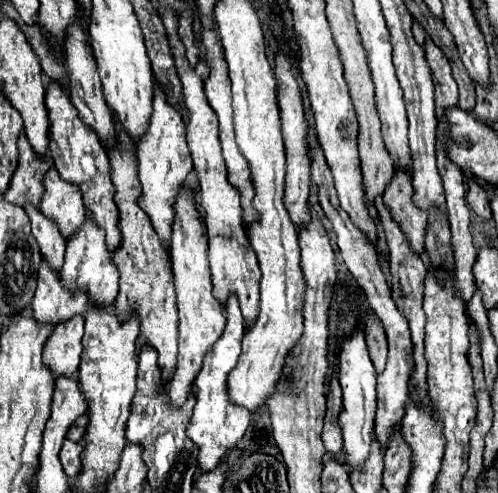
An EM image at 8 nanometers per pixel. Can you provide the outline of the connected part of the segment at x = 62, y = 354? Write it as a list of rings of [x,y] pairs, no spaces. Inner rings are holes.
[[[80,314],[70,320],[58,322],[52,332],[52,340],[48,340],[48,348],[44,348],[44,362],[52,366],[58,374],[74,374],[80,364],[82,354],[82,334],[84,334],[84,318]]]

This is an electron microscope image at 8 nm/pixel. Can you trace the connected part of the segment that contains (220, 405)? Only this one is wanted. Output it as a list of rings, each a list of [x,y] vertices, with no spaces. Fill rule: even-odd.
[[[230,294],[230,298],[226,300],[226,328],[220,336],[220,340],[216,340],[216,344],[206,352],[204,356],[204,364],[202,370],[196,378],[196,388],[198,388],[198,402],[194,406],[194,414],[188,426],[188,438],[192,438],[198,448],[198,462],[200,462],[200,470],[208,472],[212,468],[216,468],[216,464],[220,462],[220,458],[226,456],[226,452],[230,448],[234,448],[240,438],[244,436],[244,430],[250,424],[250,410],[244,406],[236,406],[230,396],[228,396],[228,384],[226,378],[230,374],[230,370],[236,366],[238,356],[240,356],[240,338],[244,334],[244,318],[238,306],[238,298],[236,294]]]

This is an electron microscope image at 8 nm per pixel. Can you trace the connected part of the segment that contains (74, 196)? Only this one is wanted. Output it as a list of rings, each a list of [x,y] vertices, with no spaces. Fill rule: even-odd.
[[[50,168],[44,176],[44,196],[40,210],[44,210],[44,214],[60,226],[64,238],[68,238],[68,234],[72,234],[72,230],[76,230],[80,222],[84,222],[86,214],[80,186],[62,180],[60,174]]]

